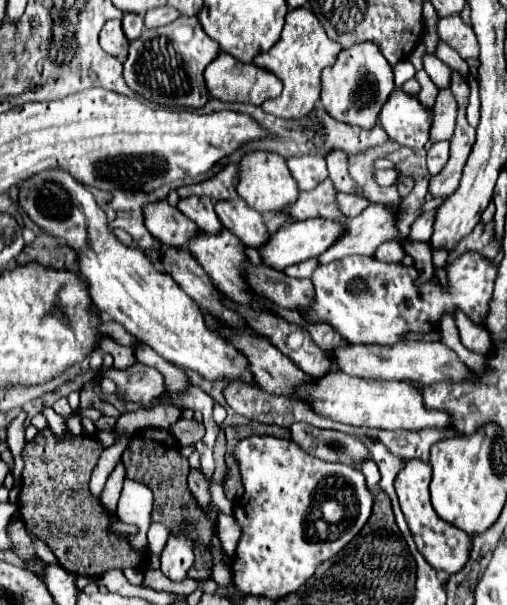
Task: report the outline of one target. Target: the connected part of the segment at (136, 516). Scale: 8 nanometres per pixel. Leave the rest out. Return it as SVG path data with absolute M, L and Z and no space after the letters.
M124 481L124 489L118 501L118 519L124 523L132 523L138 527L138 533L130 535L130 544L138 551L147 554L147 564L150 569L160 568L160 559L154 555L147 540L148 527L150 527L150 511L152 511L152 491L138 481Z

